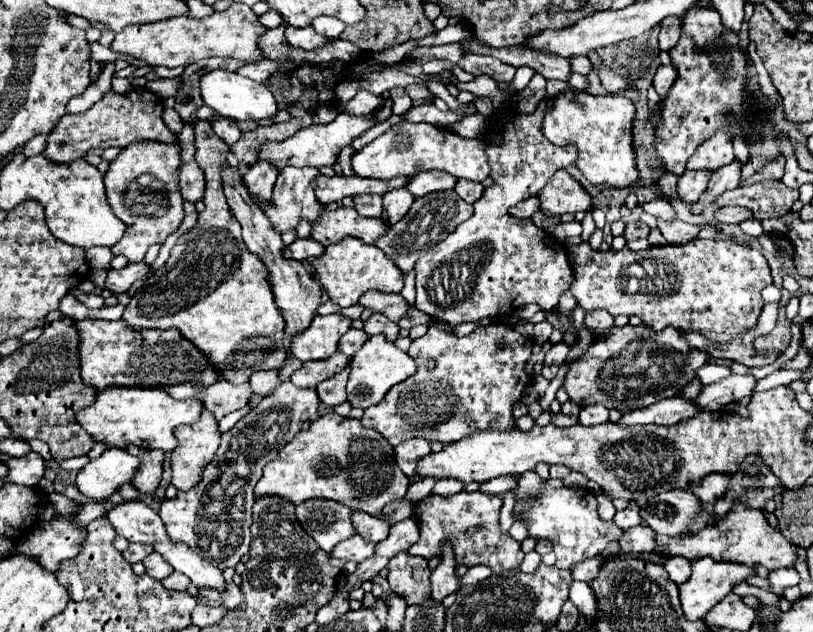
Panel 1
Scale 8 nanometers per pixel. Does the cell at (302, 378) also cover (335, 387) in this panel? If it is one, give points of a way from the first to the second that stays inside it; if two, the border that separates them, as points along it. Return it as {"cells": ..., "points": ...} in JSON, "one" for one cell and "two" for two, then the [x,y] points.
{"cells":"two","points":[[316,388],[321,381],[334,377],[337,373],[350,366]]}

